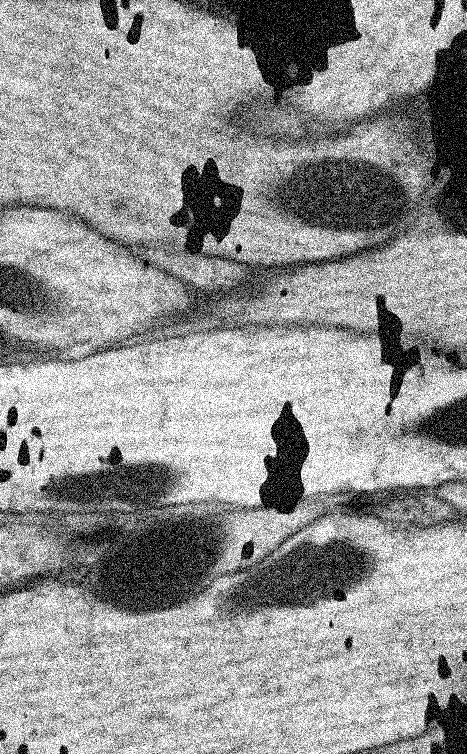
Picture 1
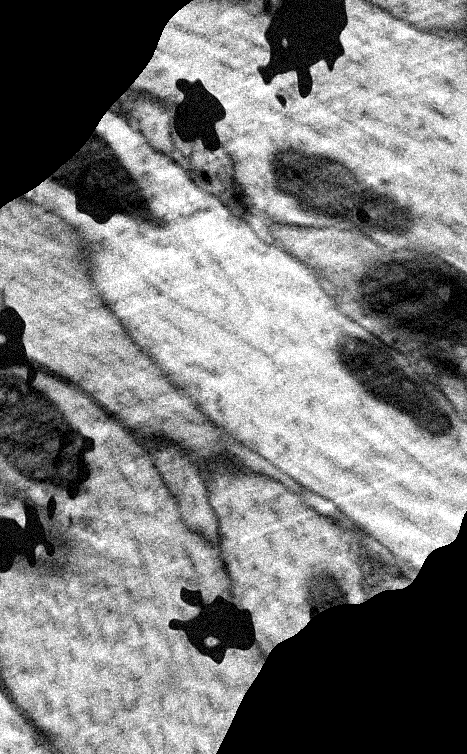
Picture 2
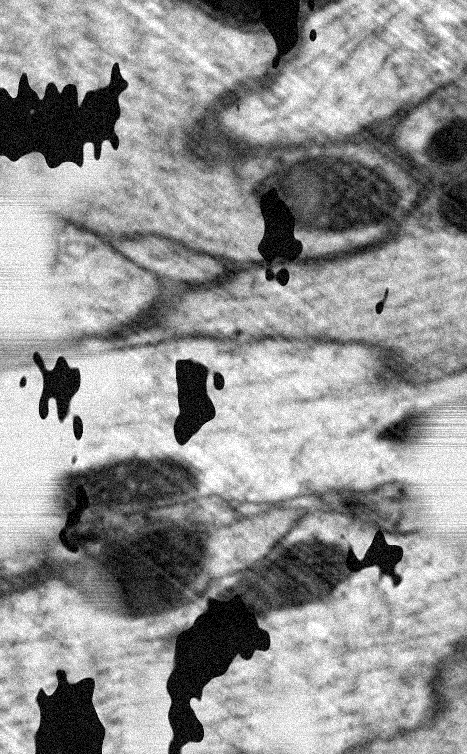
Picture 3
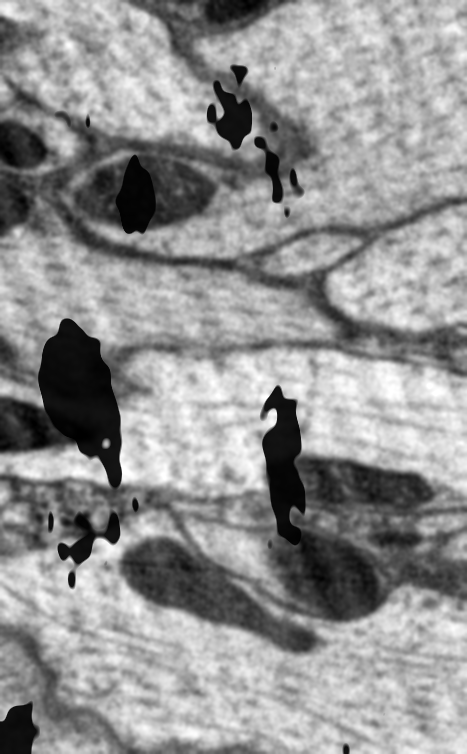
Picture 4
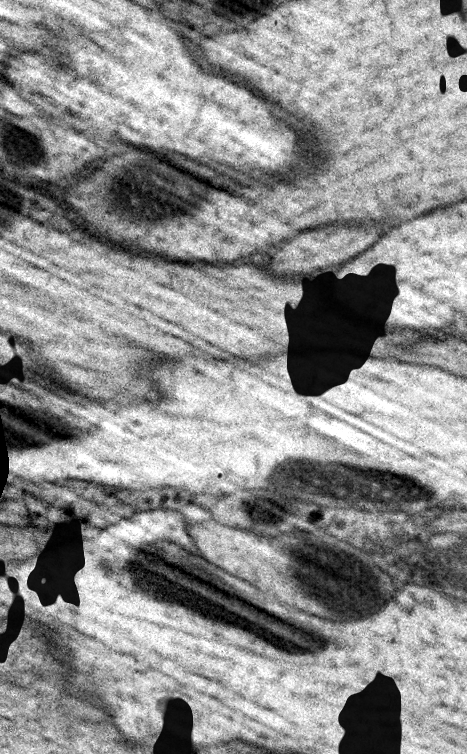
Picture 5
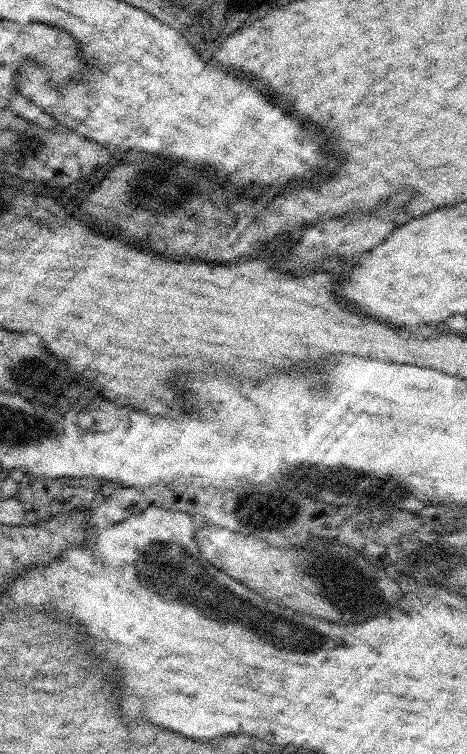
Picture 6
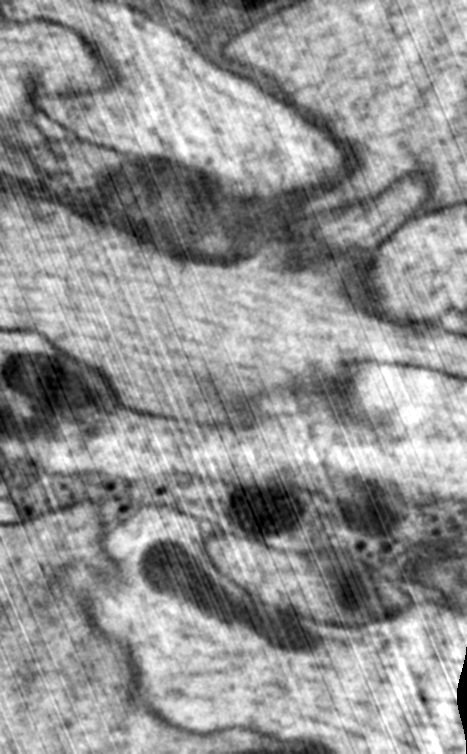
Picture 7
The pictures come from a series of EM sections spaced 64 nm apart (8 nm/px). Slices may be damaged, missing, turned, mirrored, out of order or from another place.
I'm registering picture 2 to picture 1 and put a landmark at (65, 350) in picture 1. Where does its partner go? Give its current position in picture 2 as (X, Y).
(333, 516)

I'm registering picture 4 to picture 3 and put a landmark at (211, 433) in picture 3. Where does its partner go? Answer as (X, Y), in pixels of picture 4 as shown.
(255, 433)

